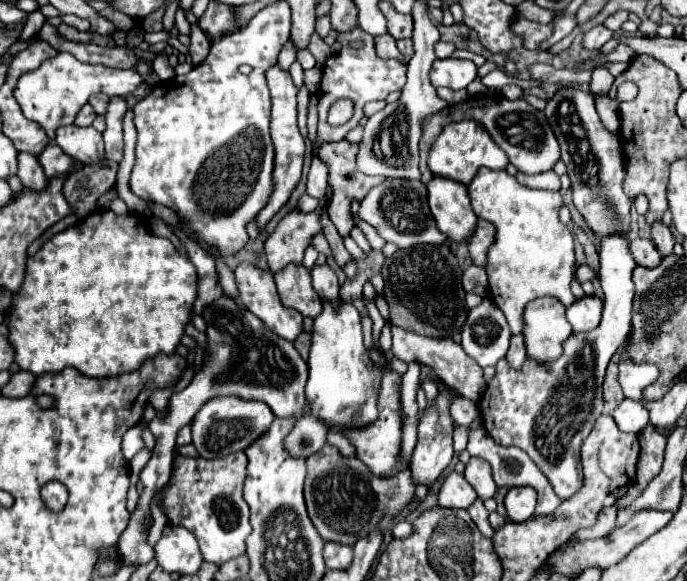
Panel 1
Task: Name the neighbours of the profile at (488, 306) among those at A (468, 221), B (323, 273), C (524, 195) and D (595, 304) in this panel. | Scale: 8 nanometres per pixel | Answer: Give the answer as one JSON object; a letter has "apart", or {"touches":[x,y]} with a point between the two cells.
{"A":"apart","B":"apart","C":{"touches":[502,313]},"D":"apart"}

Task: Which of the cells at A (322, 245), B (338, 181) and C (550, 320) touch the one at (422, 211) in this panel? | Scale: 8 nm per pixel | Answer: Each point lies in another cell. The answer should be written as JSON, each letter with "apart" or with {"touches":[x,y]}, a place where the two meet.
{"A":"apart","B":{"touches":[371,189]},"C":"apart"}

